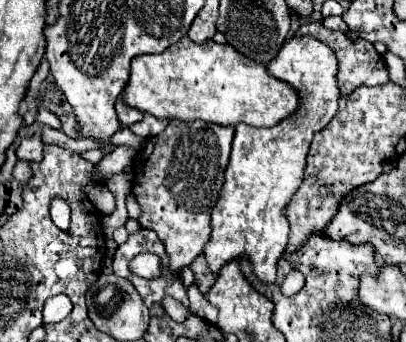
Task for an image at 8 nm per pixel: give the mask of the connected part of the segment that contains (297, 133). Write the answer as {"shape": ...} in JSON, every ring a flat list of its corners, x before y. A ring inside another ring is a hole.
{"shape":[[292,37,268,63,268,73,290,83,300,93,302,105,294,115,270,129,254,129,244,123,236,125,226,181,212,209,212,233,204,249,206,263,214,277,220,275,226,263,248,257,254,275,262,283,276,281,276,263,288,245,290,233,284,207,302,183,314,133,324,129,338,111,340,93,336,71,334,51,314,37]]}

